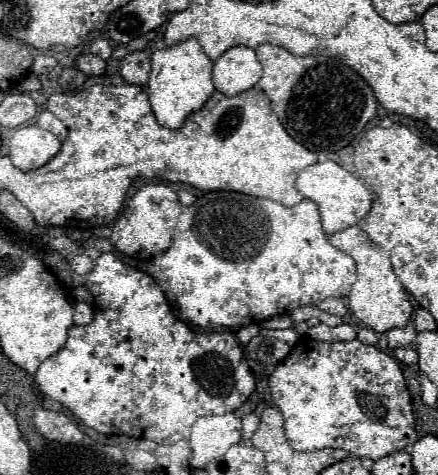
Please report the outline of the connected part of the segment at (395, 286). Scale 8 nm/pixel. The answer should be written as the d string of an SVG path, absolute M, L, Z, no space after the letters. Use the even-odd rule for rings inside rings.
M348 227L340 233L330 235L330 243L336 249L348 253L358 265L358 277L348 295L348 305L352 313L378 333L388 333L390 329L404 329L404 325L408 325L408 321L414 319L414 307L410 303L408 293L404 291L402 283L390 267L388 253L380 245L376 245L360 227Z

